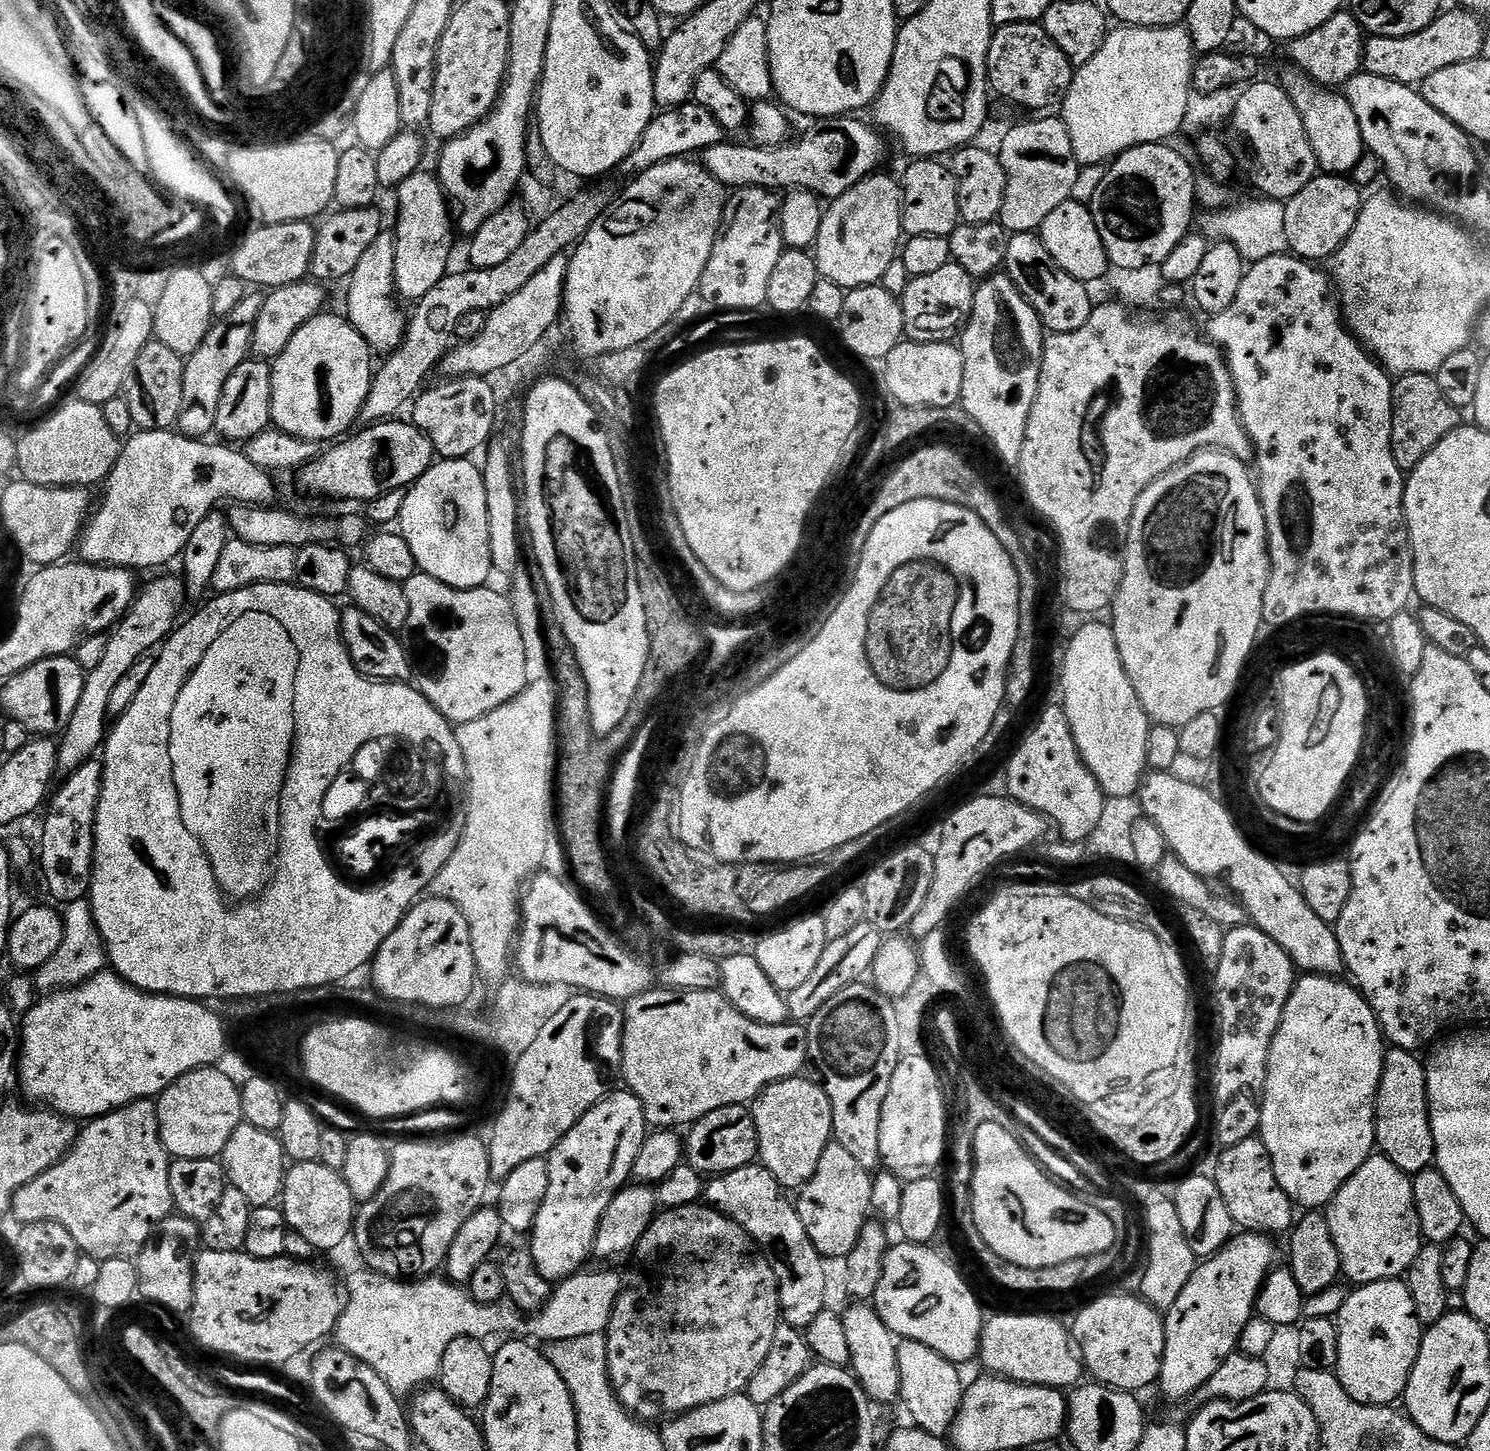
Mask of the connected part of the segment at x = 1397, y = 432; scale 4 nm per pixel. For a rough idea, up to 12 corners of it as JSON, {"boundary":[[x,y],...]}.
{"boundary":[[1435,375],[1395,381],[1392,453],[1407,474],[1462,412]]}

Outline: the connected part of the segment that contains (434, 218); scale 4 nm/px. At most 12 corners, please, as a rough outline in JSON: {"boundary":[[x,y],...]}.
{"boundary":[[439,175],[401,182],[394,278],[422,299],[450,271],[454,216]]}

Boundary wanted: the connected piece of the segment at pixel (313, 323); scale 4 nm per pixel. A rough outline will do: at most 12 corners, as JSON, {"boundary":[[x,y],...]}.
{"boundary":[[310,318],[272,364],[272,424],[332,442],[360,420],[374,353]]}

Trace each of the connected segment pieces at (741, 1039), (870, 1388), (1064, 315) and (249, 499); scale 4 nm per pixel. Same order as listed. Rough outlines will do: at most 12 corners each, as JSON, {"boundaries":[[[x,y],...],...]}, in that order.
{"boundaries":[[[723,991],[623,1005],[619,1075],[656,1130],[800,1076],[808,1029]],[[875,1307],[843,1309],[850,1368],[877,1405],[900,1400],[897,1337]],[[1035,231],[1009,235],[1003,271],[1049,333],[1086,326],[1089,285]],[[136,430],[78,541],[86,564],[179,557],[219,500],[276,488],[239,447]]]}

